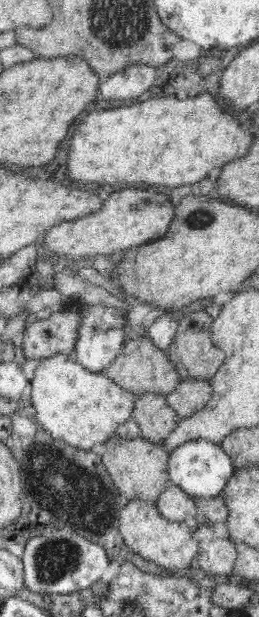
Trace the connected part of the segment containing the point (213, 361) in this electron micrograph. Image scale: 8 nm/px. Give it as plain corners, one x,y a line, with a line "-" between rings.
204,308
181,317
173,343
169,344
167,351
173,364
179,368
182,379
199,377
211,379
217,368
226,359
225,350
219,348
213,341
212,327
213,317

